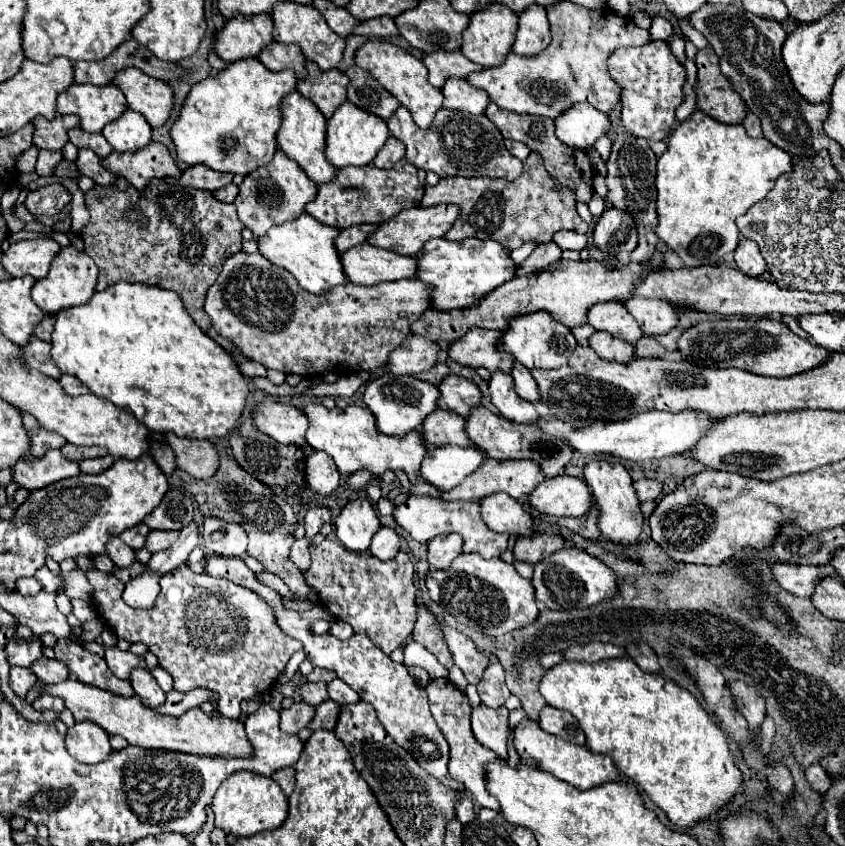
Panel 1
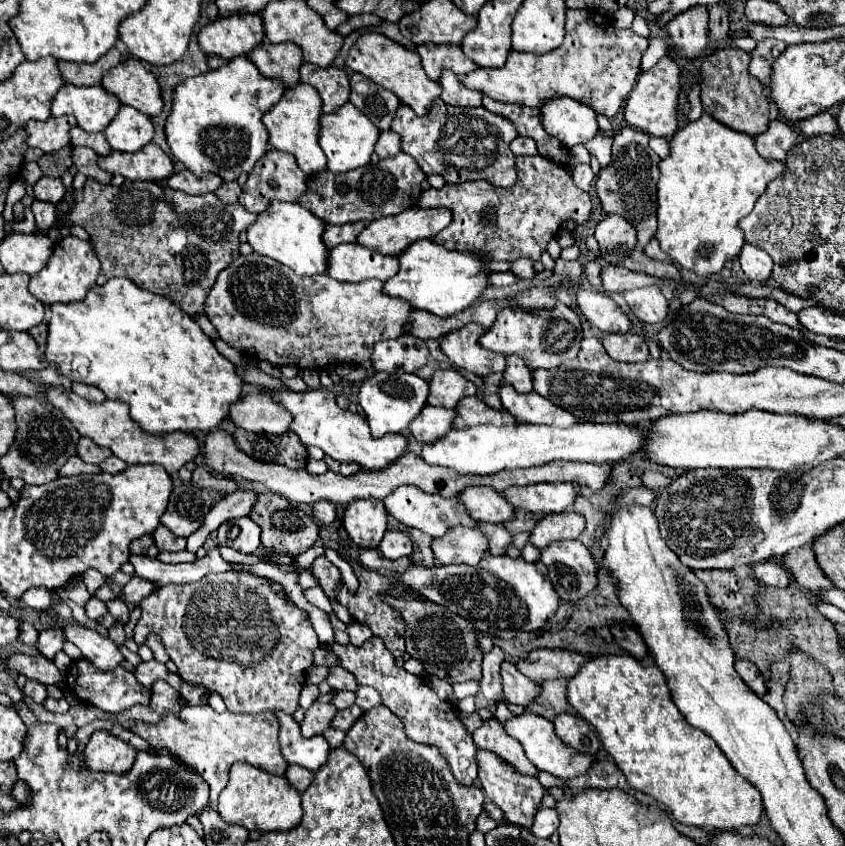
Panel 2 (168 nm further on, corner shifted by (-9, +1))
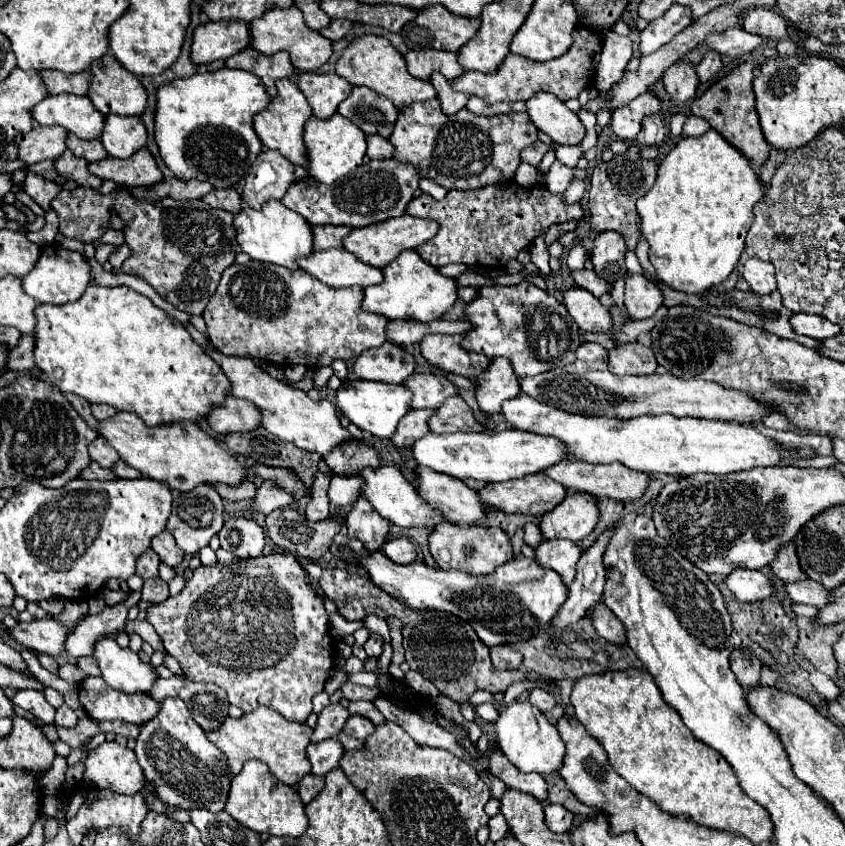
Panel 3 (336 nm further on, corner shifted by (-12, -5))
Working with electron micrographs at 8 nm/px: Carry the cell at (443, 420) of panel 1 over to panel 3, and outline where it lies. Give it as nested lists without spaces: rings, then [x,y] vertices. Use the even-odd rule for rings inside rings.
[[[412,409],[402,421],[396,433],[392,435],[392,443],[398,447],[410,447],[414,445],[420,437],[428,435],[428,419],[434,415],[434,409]]]

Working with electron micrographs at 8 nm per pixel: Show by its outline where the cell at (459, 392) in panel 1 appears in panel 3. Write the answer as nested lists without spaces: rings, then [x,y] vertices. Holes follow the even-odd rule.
[[[426,373],[426,375],[410,375],[404,385],[408,385],[408,389],[414,393],[412,399],[412,407],[414,409],[438,409],[448,397],[458,395],[458,387],[448,381],[446,377],[434,375],[434,373]]]

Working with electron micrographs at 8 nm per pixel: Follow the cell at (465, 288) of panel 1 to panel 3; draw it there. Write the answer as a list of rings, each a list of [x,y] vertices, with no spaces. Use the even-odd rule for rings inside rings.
[[[406,249],[384,269],[384,281],[364,289],[364,311],[380,313],[388,319],[416,319],[416,321],[434,321],[440,319],[448,309],[458,301],[458,281],[454,277],[442,275],[436,267],[428,265],[414,249]]]

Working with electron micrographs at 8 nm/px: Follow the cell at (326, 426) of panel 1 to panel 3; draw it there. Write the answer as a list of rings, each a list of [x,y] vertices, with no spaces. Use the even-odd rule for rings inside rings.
[[[206,349],[206,351],[208,351],[208,355],[212,355],[218,361],[218,365],[224,369],[226,377],[230,379],[232,395],[252,401],[262,413],[264,429],[268,429],[280,441],[290,441],[298,449],[318,453],[322,457],[332,453],[332,449],[336,449],[342,443],[356,441],[352,437],[352,433],[346,427],[340,425],[336,407],[330,401],[326,401],[326,399],[312,401],[302,389],[296,389],[296,387],[292,387],[288,383],[282,383],[282,381],[270,377],[266,371],[256,367],[250,359],[224,357],[218,349]]]

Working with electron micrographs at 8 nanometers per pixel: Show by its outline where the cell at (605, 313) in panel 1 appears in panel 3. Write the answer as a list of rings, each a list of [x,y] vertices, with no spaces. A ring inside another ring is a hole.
[[[572,287],[564,293],[564,305],[574,321],[584,331],[612,333],[612,315],[592,293],[580,287]]]

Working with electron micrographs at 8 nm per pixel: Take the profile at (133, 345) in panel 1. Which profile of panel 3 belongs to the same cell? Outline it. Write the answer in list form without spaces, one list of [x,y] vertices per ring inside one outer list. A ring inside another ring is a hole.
[[[90,285],[84,295],[80,297],[80,301],[74,303],[66,303],[66,305],[38,305],[36,307],[36,349],[34,349],[34,357],[36,357],[36,367],[42,371],[42,379],[52,383],[54,387],[58,387],[60,391],[66,393],[74,393],[84,397],[88,403],[106,403],[112,405],[116,409],[122,411],[130,411],[136,413],[148,427],[156,427],[156,425],[170,425],[170,423],[180,423],[180,421],[200,421],[204,419],[216,405],[222,405],[224,399],[230,395],[230,381],[224,375],[224,371],[220,369],[220,365],[190,337],[190,333],[186,331],[186,327],[172,319],[168,313],[164,313],[162,309],[158,309],[148,297],[132,291],[130,287],[100,287],[100,285]]]

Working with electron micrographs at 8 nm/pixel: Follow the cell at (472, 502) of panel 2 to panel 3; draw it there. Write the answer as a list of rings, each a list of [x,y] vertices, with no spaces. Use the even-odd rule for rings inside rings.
[[[416,467],[416,473],[418,473],[418,493],[424,497],[428,505],[432,505],[434,509],[440,509],[450,523],[476,525],[486,519],[486,505],[480,501],[478,491],[468,487],[464,481],[456,477],[448,477],[444,473],[436,473],[428,467]]]

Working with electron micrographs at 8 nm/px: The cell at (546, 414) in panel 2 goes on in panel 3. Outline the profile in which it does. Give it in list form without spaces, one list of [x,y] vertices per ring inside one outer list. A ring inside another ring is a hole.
[[[518,395],[502,405],[506,421],[522,431],[552,435],[560,439],[574,459],[588,463],[622,463],[628,469],[644,473],[694,475],[694,473],[734,473],[766,465],[780,465],[784,459],[812,459],[816,451],[810,447],[790,449],[762,435],[752,425],[732,425],[724,421],[672,417],[672,415],[642,415],[636,419],[606,419],[572,415],[548,407],[528,395]]]

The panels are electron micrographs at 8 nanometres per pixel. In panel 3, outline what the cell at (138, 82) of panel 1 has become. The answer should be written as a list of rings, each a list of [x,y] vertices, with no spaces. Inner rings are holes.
[[[112,53],[92,63],[92,83],[88,97],[94,107],[104,113],[116,115],[142,115],[148,105],[148,93],[134,73],[128,73]]]

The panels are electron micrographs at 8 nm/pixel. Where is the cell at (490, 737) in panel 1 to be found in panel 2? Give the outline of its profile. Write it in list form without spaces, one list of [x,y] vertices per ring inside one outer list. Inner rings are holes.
[[[497,719],[485,721],[473,733],[473,739],[475,739],[477,747],[495,753],[499,759],[509,763],[517,773],[531,775],[531,777],[539,775],[537,767],[533,767],[533,763],[529,763],[529,759],[525,759],[525,753],[521,751],[521,743],[517,743],[513,737],[509,737]]]

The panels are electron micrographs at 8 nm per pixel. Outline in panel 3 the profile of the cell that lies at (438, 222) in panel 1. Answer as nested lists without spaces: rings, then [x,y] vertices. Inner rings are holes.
[[[400,215],[396,219],[388,219],[384,223],[374,223],[368,227],[360,227],[354,229],[346,239],[344,239],[344,249],[348,249],[350,253],[354,253],[360,261],[374,265],[374,267],[384,267],[388,265],[392,259],[396,259],[402,251],[406,249],[416,249],[418,245],[426,243],[428,239],[432,239],[438,233],[440,225],[432,219],[420,219],[420,217],[412,217],[412,215]]]

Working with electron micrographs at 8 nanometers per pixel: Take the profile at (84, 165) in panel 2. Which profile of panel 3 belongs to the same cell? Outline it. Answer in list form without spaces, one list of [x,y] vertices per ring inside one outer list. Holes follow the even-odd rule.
[[[66,149],[66,153],[60,159],[56,159],[56,171],[66,179],[76,181],[78,185],[88,185],[94,189],[102,185],[102,179],[88,173],[88,161],[84,161],[82,157],[76,157],[70,149]]]

